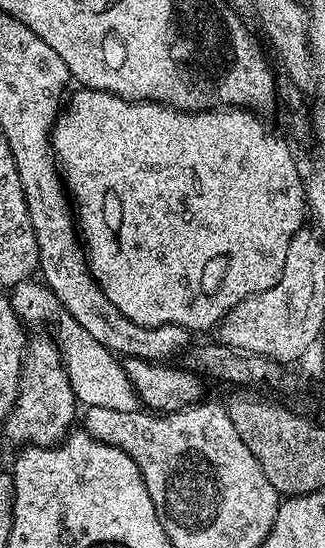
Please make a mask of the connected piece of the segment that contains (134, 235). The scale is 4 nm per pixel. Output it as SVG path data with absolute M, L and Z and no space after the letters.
M81 90L78 93L73 100L73 109L69 112L69 124L77 128L81 135L81 156L69 156L63 160L63 174L75 201L75 219L79 225L79 235L87 249L89 269L103 294L107 294L109 301L124 316L144 328L174 324L179 330L190 328L193 332L205 332L208 328L216 329L223 314L239 306L239 302L279 282L283 266L287 262L289 243L307 220L303 172L301 176L297 160L289 149L290 141L284 135L276 136L261 121L262 117L258 113L247 108L180 112L178 108L169 108L165 104L147 100L124 100L110 92Z

